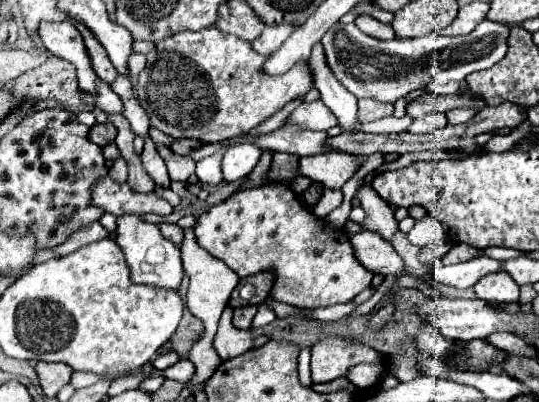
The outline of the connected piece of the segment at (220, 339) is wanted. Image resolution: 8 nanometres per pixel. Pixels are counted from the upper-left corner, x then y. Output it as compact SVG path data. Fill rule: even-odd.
M226 306L220 318L220 326L214 338L214 350L222 360L230 356L240 356L252 348L252 332L250 330L238 330L232 324L232 308Z

